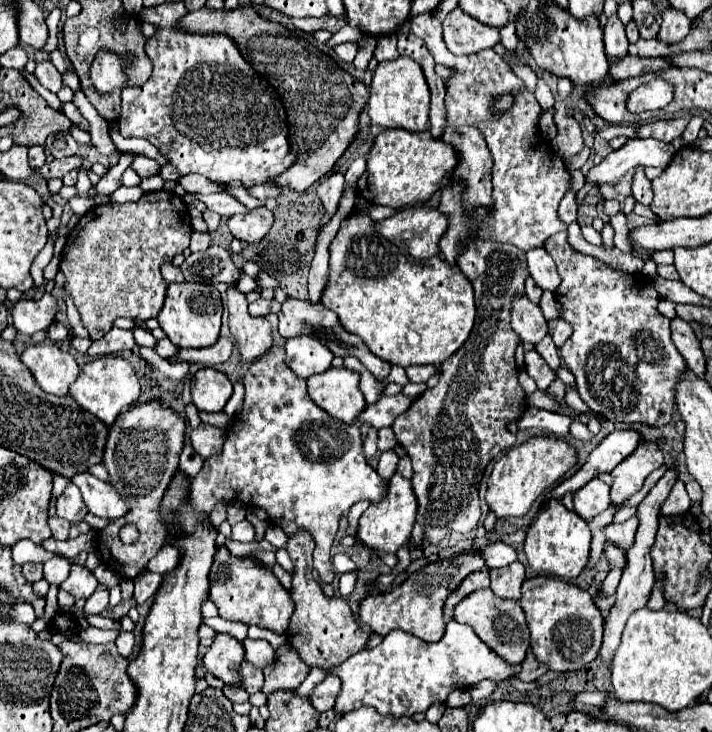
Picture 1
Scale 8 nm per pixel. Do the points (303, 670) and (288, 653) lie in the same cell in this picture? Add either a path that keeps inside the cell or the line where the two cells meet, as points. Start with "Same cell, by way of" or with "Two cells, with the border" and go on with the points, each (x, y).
Same cell, by way of (297, 661)

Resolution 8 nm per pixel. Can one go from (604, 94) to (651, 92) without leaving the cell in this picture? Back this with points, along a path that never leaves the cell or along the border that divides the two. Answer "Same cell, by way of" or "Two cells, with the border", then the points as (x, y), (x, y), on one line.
Two cells, with the border (650, 79), (648, 83), (638, 86), (637, 89), (629, 93), (628, 98), (626, 98), (626, 108), (632, 114), (641, 114), (649, 111), (656, 113)

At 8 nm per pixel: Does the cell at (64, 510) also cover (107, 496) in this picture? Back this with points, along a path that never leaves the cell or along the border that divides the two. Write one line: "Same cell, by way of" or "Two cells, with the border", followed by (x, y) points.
Two cells, with the border (71, 481), (80, 489), (83, 501), (85, 502), (85, 505), (87, 505), (88, 507), (89, 514)

